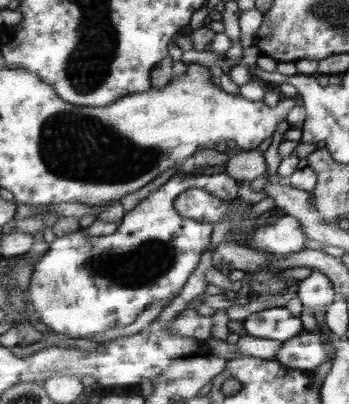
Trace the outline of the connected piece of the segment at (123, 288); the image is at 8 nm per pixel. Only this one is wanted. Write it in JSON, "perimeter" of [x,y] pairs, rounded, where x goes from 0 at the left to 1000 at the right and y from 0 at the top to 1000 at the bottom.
{"perimeter":[[[510,423],[453,470],[404,495],[381,520],[358,527],[324,579],[258,584],[232,564],[198,582],[160,587],[138,609],[135,624],[95,656],[77,718],[117,797],[163,827],[192,827],[198,837],[238,837],[318,817],[330,807],[370,807],[436,748],[484,738],[496,743],[507,735],[533,708],[547,673],[564,663],[570,639],[602,606],[599,594],[610,574],[602,550],[530,540],[504,520],[501,498],[544,468],[599,473],[645,502],[665,500],[682,485],[682,453],[650,428],[593,433],[524,431]]]}

